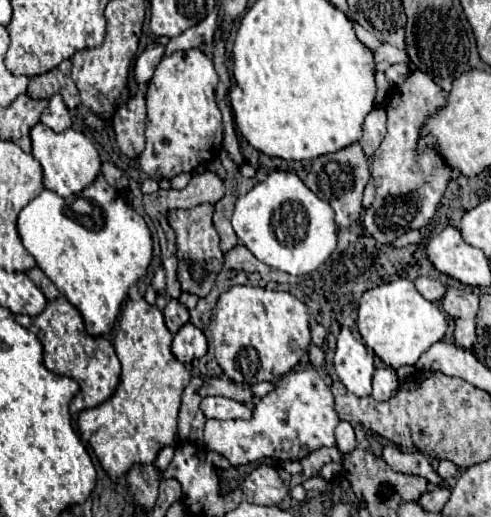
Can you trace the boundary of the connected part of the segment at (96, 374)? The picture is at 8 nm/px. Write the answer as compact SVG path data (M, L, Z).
M64 297L50 301L46 309L36 317L16 315L16 321L22 327L36 333L36 337L40 339L44 347L44 365L52 373L70 377L80 385L80 393L74 397L70 405L72 415L78 415L84 409L96 407L104 403L108 397L112 397L120 381L120 361L116 357L116 351L106 337L90 337L86 333L80 311L74 305L70 305Z

